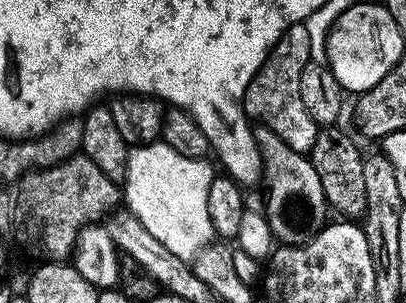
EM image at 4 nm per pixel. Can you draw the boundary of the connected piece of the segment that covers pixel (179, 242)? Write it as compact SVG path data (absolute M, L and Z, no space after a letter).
M164 143L137 146L130 154L124 201L150 236L167 253L190 259L215 236L208 219L208 187L216 176L209 160L188 159Z

